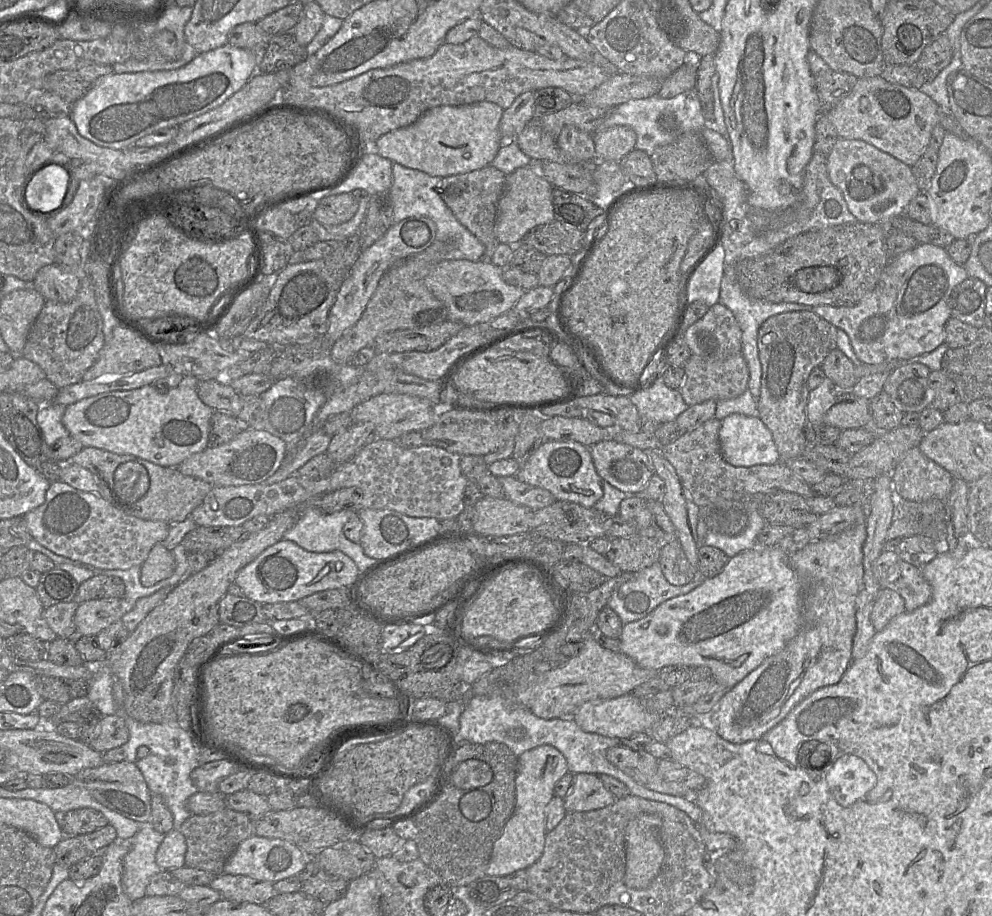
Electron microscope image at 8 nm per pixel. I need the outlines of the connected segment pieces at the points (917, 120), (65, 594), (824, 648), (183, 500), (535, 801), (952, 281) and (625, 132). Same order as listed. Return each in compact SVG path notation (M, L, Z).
M880 76L857 78L852 91L829 111L829 119L839 138L862 140L912 168L929 148L936 126L941 126L945 132L965 136L949 111L943 110L920 89L892 84Z
M58 567L42 573L36 592L44 608L71 602L77 593L79 584L65 570Z
M866 519L853 527L824 540L814 540L789 555L789 563L802 584L801 626L797 635L777 654L766 658L757 668L731 688L708 716L699 720L723 739L741 744L760 739L782 721L803 699L819 688L838 683L852 662L853 638L856 632L856 599L861 590L863 545L866 540Z
M84 447L70 463L88 469L100 488L100 495L125 513L170 525L190 517L212 485L201 479L184 475L178 468L163 467L130 454L115 454L95 447Z
M541 745L518 756L518 773L515 779L516 805L493 850L485 874L508 876L526 869L542 855L546 837L546 807L554 797L556 783L569 772L564 755L551 745Z
M919 243L910 251L891 256L876 287L858 304L849 307L820 305L813 307L812 312L847 333L855 354L863 364L913 361L945 343L945 325L951 318L950 295L967 277L964 266L955 263L946 248Z
M629 126L599 129L592 134L597 161L620 162L635 148L636 133Z

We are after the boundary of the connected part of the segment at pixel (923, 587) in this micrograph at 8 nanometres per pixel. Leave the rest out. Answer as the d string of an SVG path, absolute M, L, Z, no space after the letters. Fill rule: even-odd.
M903 560L900 561L898 581L884 588L892 588L903 597L906 612L913 612L927 604L932 597L932 587L923 577L920 568Z

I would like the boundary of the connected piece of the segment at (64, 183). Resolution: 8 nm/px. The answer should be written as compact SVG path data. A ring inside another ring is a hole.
M49 159L42 167L28 177L23 190L24 203L34 215L50 218L72 201L79 182L70 171L69 163L55 164L51 163Z

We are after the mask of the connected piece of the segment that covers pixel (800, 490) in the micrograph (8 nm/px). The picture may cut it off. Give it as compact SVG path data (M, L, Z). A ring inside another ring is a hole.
M709 419L696 429L686 432L674 442L661 448L662 455L674 467L685 497L698 507L719 501L758 497L770 490L783 490L796 493L805 498L817 496L811 485L795 475L788 463L761 464L750 467L733 466L723 458L719 429L721 420Z

